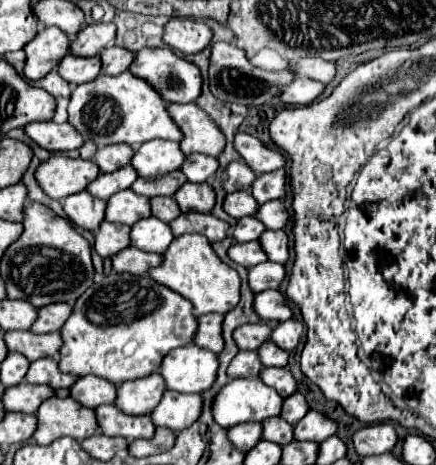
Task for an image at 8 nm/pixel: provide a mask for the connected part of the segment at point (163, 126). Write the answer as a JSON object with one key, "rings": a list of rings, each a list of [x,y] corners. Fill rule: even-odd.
{"rings":[[[129,71],[121,75],[99,75],[91,83],[77,85],[71,93],[69,123],[87,141],[95,141],[99,147],[113,143],[127,143],[131,147],[139,147],[151,139],[183,139],[183,133],[169,115],[163,97],[153,89],[149,81],[135,77]]]}

